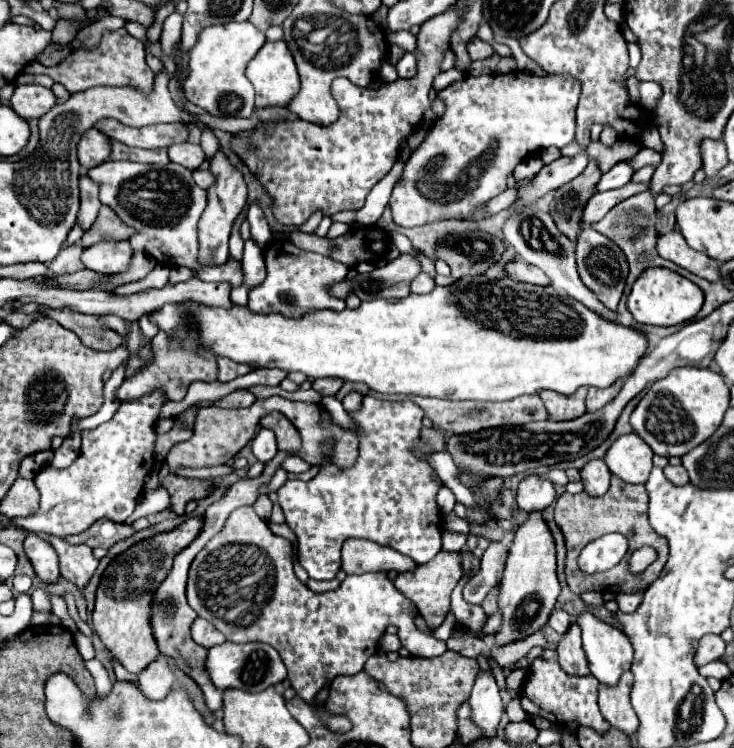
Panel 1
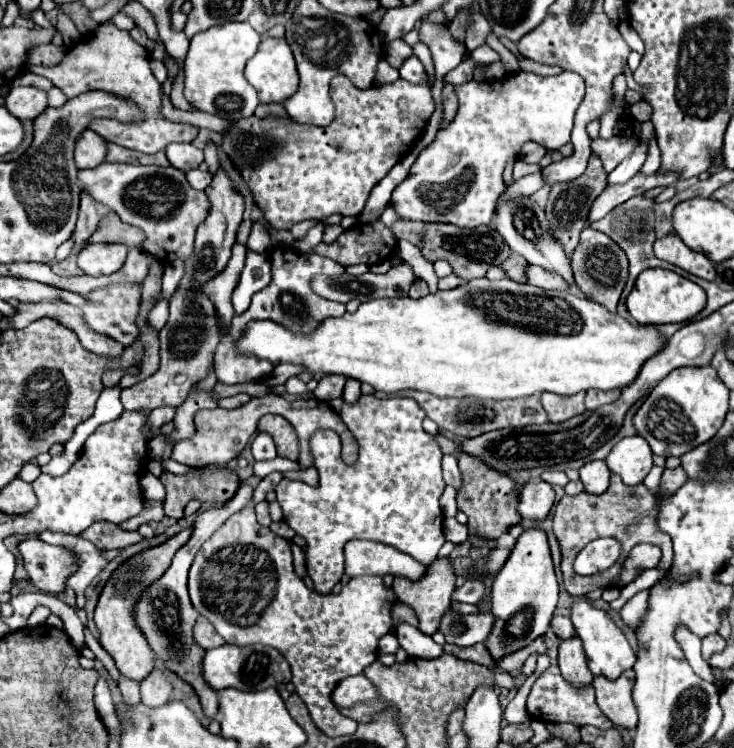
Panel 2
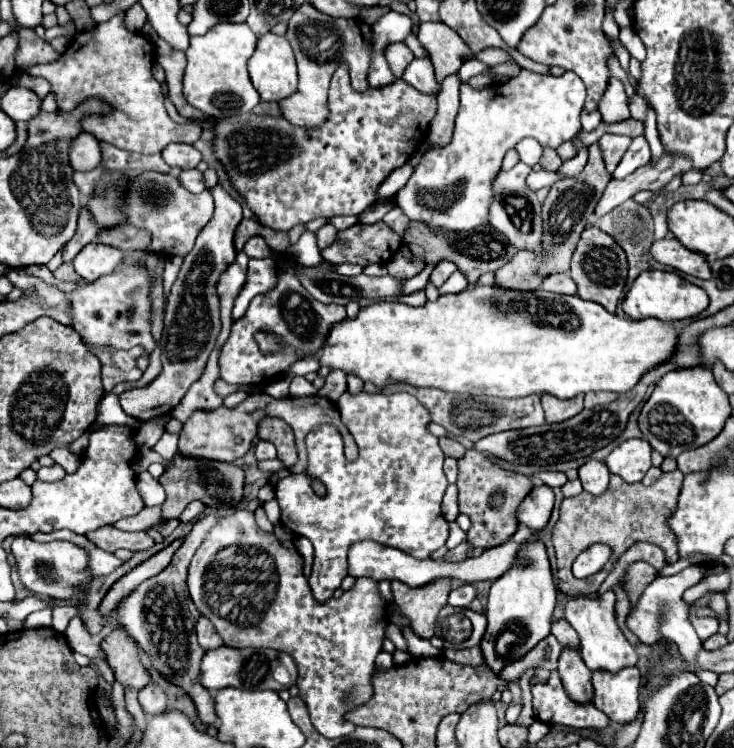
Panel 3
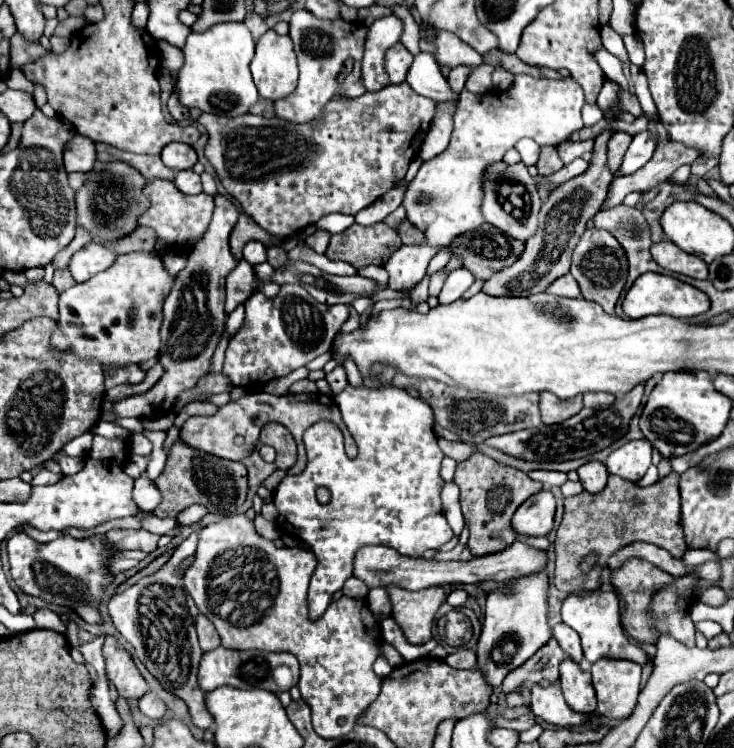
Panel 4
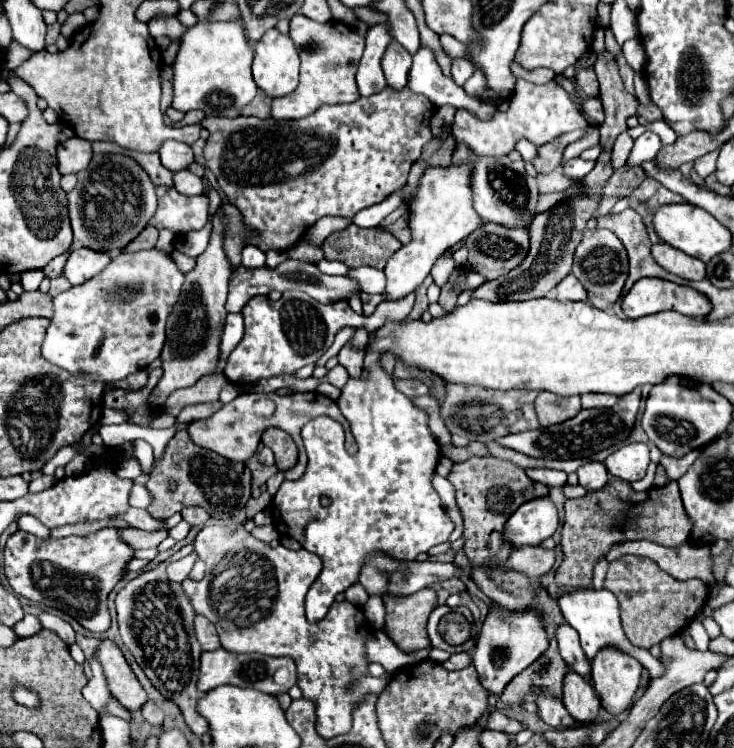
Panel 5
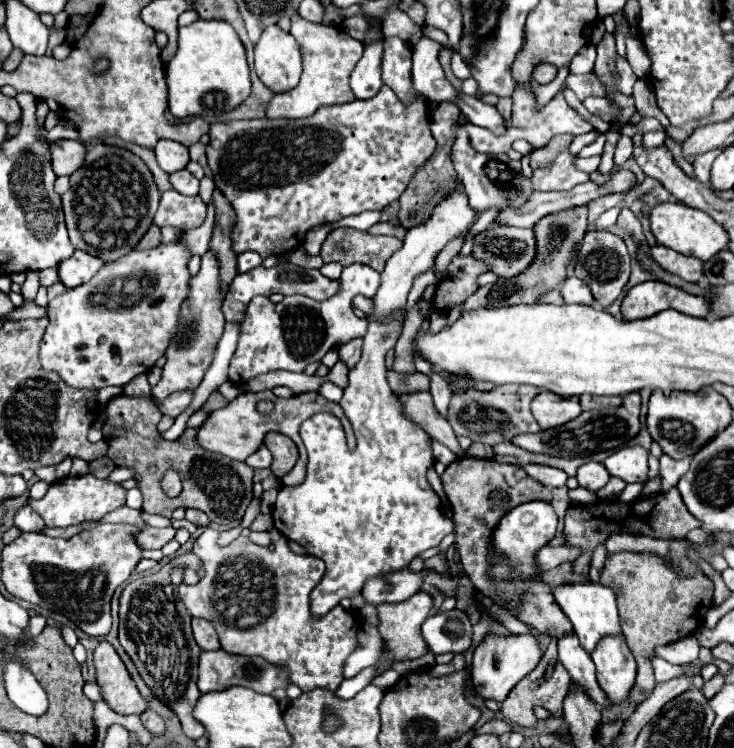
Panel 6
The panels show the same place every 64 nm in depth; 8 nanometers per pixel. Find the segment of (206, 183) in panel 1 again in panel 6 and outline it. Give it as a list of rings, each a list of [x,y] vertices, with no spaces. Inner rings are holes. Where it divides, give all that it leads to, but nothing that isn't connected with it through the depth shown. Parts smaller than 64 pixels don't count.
[[[178,170],[170,174],[170,182],[172,182],[172,188],[184,196],[196,196],[200,188],[200,180],[192,176],[188,170]]]

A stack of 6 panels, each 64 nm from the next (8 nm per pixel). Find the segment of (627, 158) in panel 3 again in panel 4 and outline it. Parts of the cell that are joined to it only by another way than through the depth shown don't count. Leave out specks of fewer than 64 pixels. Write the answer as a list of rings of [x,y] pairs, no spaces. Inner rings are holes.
[[[646,130],[640,132],[638,136],[632,138],[632,144],[630,144],[630,148],[628,148],[628,152],[626,152],[624,160],[622,160],[620,172],[622,172],[622,174],[632,174],[632,172],[636,172],[640,166],[644,166],[644,164],[652,158],[654,150],[656,150],[654,138],[652,138]]]

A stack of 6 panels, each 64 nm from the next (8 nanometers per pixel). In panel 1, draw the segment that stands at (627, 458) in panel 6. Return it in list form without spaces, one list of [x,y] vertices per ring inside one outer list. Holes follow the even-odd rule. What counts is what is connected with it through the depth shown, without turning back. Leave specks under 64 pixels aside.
[[[638,434],[620,436],[606,452],[604,460],[612,474],[628,484],[644,484],[652,470],[652,448]]]

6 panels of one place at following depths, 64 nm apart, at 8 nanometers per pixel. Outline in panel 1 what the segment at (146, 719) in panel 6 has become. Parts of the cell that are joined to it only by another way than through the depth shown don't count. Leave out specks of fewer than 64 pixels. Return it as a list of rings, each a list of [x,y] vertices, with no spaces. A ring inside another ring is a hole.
[[[160,654],[152,666],[148,666],[146,670],[142,670],[138,674],[138,682],[140,682],[140,688],[144,690],[144,694],[152,700],[162,700],[170,688],[176,684],[176,678],[174,678],[174,670],[170,666],[170,658]]]

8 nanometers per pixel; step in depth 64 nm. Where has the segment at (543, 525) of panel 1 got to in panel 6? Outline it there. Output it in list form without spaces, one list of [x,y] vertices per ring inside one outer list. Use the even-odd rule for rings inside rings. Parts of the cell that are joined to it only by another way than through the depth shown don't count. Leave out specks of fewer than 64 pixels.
[[[528,626],[528,630],[530,632],[526,634],[508,634],[508,636],[488,632],[484,640],[478,644],[472,660],[472,684],[480,696],[502,702],[512,690],[512,686],[536,668],[536,662],[540,662],[542,658],[542,648],[536,630],[532,626]]]

